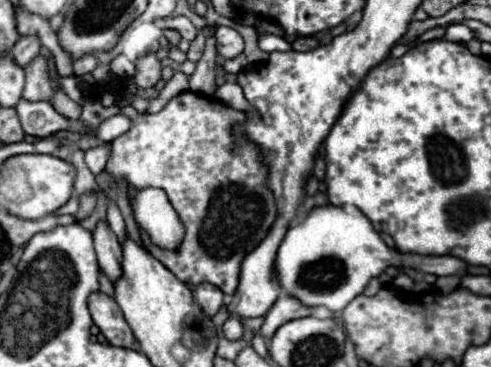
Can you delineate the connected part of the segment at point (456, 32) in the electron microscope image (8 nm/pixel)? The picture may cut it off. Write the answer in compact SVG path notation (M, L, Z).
M455 23L455 25L449 25L449 27L447 27L445 39L455 41L455 43L467 43L467 41L475 39L475 35L473 35L473 31L471 31L467 25L463 25L463 23Z

